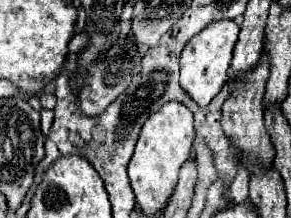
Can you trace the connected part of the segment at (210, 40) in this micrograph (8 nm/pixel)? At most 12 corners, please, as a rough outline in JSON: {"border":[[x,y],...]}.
{"border":[[209,23],[181,51],[181,87],[201,107],[227,83],[239,25]]}

